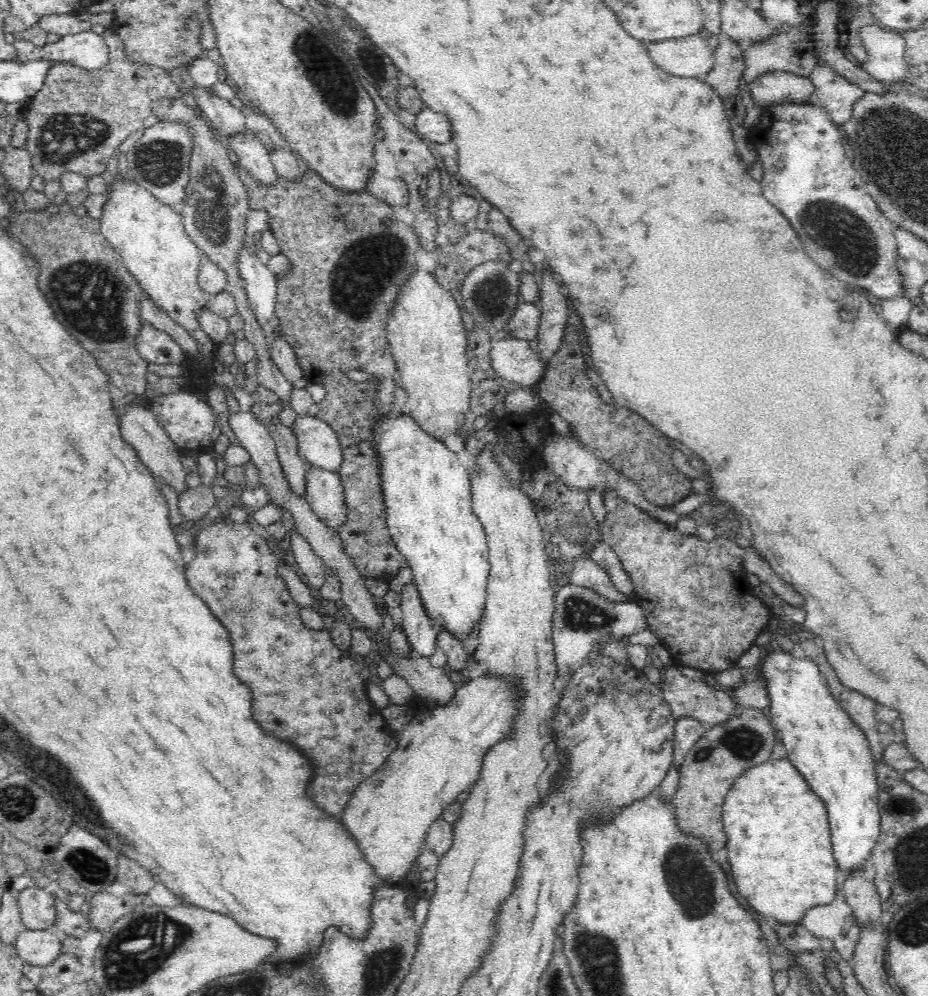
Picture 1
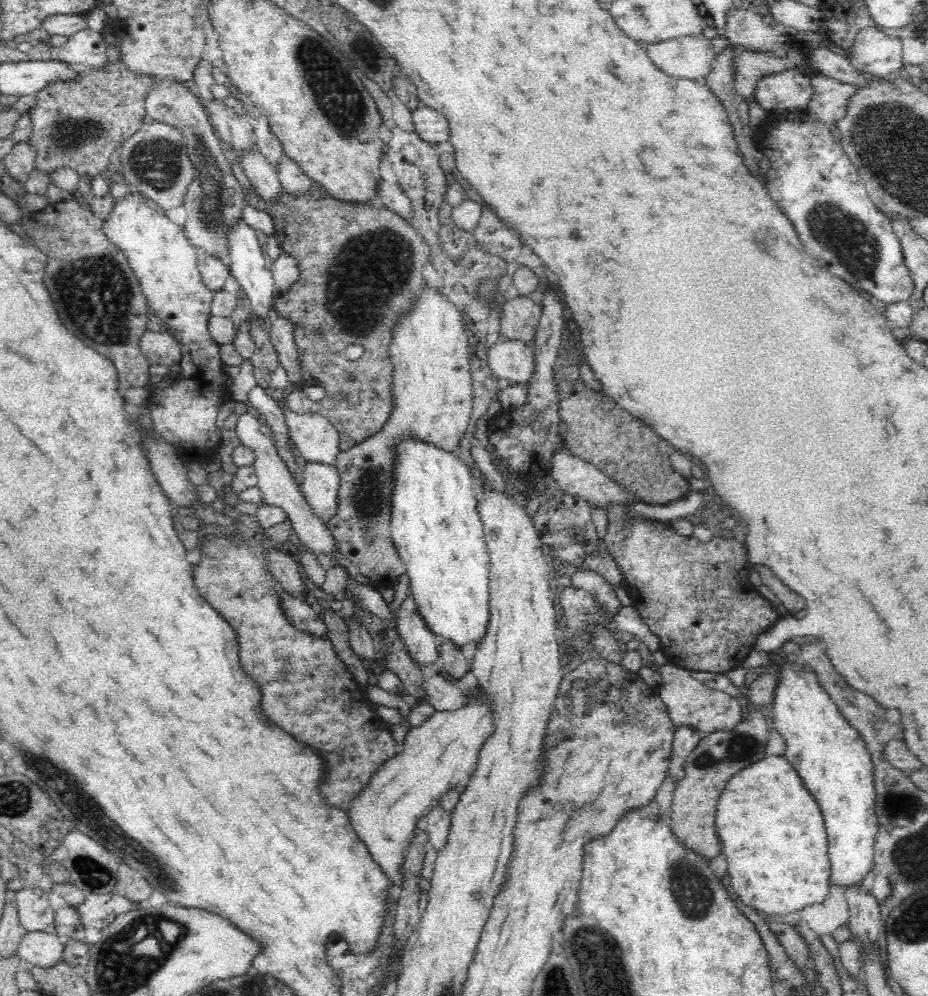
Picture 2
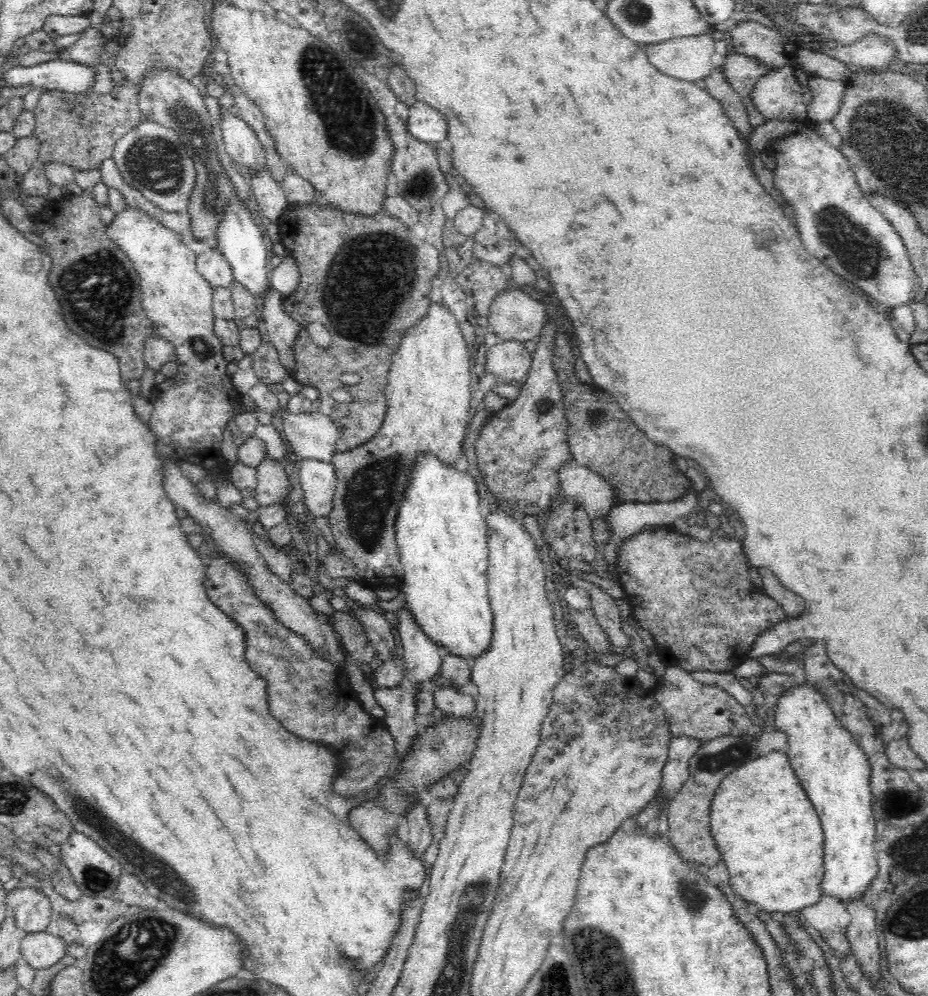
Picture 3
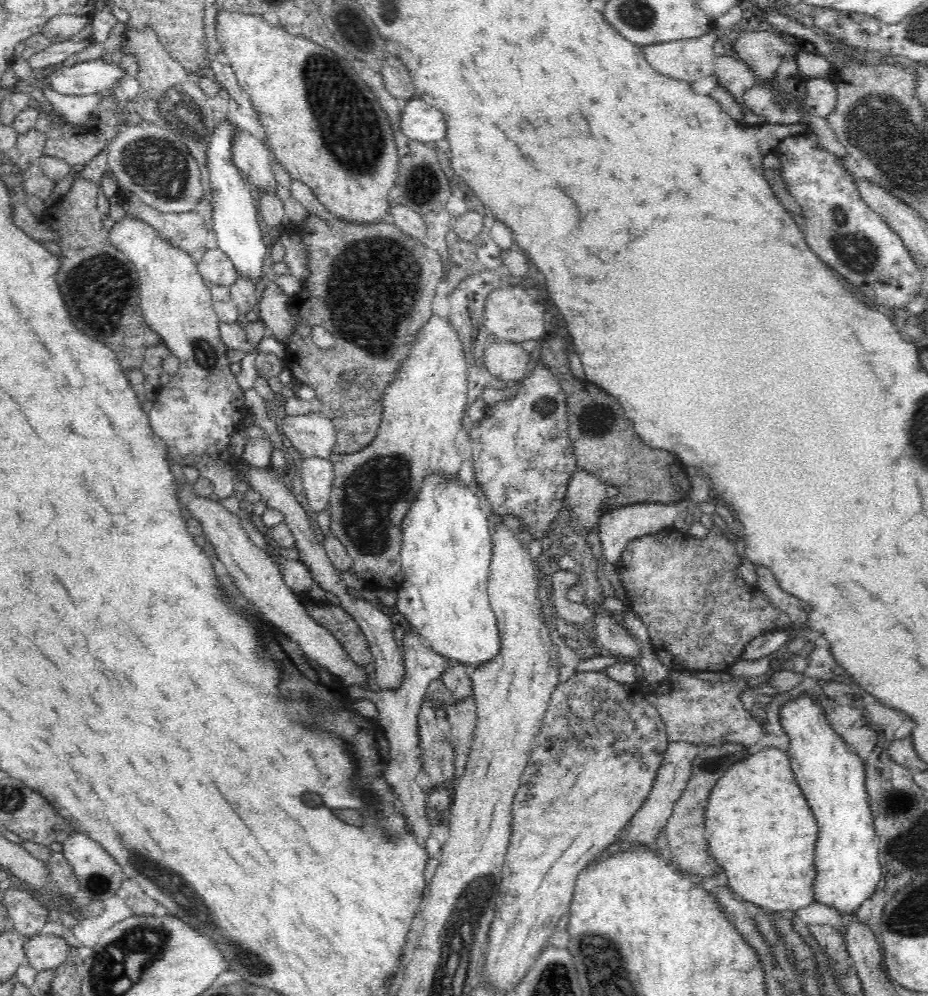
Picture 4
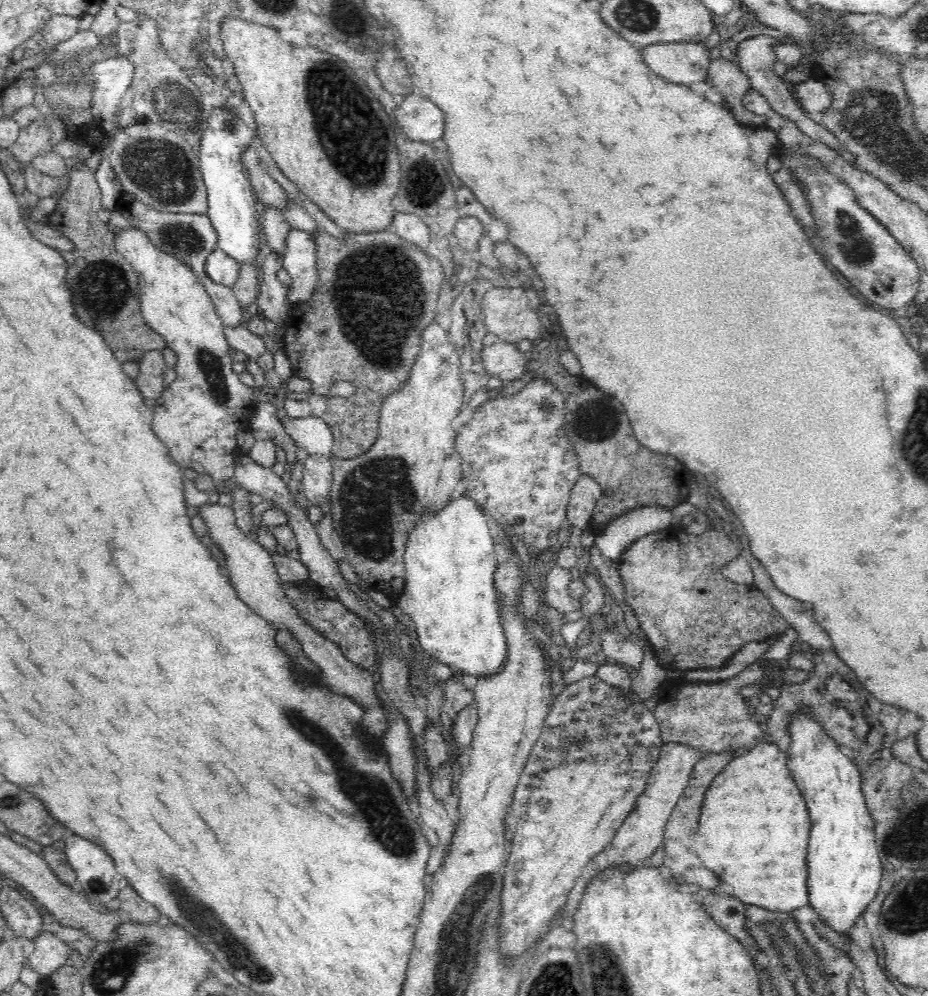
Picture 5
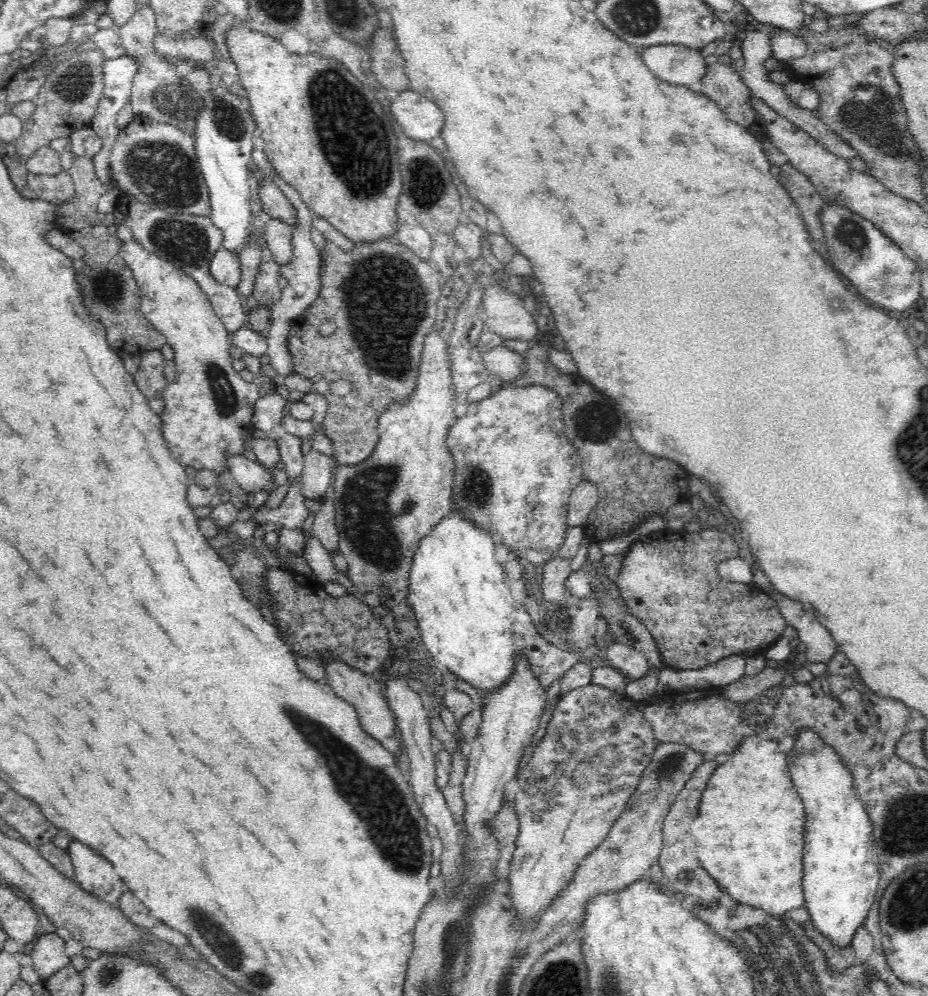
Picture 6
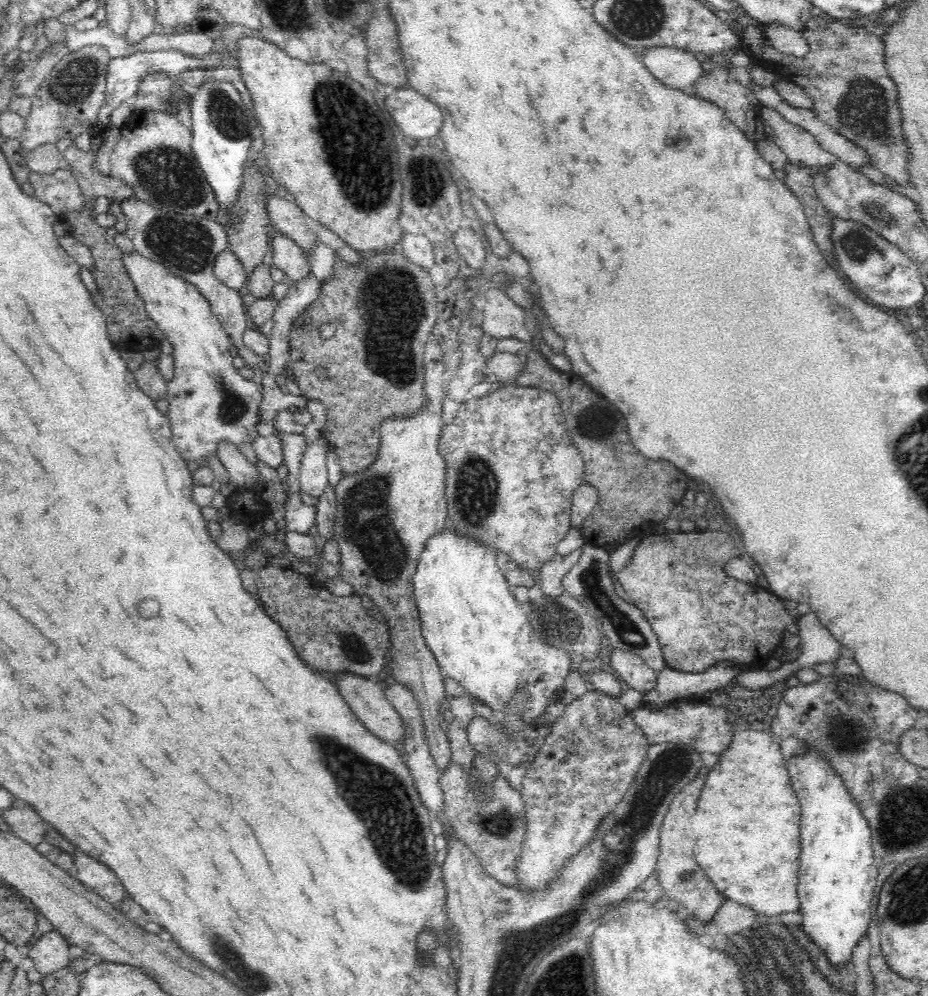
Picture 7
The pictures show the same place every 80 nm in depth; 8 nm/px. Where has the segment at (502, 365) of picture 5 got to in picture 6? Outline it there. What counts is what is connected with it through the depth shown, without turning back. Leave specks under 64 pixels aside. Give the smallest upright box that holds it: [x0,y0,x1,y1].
[482,344,524,382]

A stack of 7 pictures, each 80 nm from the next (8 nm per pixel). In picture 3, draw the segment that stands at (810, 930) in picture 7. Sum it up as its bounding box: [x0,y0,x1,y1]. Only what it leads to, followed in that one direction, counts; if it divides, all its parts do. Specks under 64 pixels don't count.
[775,684,879,905]

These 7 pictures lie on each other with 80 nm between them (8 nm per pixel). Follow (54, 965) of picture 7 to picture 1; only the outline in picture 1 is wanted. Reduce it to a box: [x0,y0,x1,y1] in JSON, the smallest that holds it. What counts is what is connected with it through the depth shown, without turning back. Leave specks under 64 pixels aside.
[15,929,62,966]

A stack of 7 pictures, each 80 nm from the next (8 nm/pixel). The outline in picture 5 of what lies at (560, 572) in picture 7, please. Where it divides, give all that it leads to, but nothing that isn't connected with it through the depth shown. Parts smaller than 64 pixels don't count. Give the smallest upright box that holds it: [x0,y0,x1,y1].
[544,558,581,613]

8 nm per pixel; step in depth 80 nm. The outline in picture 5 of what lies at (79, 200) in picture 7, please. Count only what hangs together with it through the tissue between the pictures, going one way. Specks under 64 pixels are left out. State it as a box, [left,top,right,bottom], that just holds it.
[24,164,71,199]

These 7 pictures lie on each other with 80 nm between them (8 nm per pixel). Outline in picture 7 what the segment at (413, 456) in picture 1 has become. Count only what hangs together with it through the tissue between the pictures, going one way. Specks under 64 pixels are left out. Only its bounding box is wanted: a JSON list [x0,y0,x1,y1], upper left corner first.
[414,526,571,726]

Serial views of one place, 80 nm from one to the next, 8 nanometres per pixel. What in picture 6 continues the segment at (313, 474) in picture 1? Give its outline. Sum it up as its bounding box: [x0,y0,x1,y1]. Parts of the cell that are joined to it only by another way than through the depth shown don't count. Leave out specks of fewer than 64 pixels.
[301,446,332,500]

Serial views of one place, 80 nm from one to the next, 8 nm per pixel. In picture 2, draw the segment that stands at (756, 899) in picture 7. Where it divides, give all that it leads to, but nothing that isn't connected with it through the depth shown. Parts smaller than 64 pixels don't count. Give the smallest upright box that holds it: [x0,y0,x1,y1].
[716,755,831,916]

